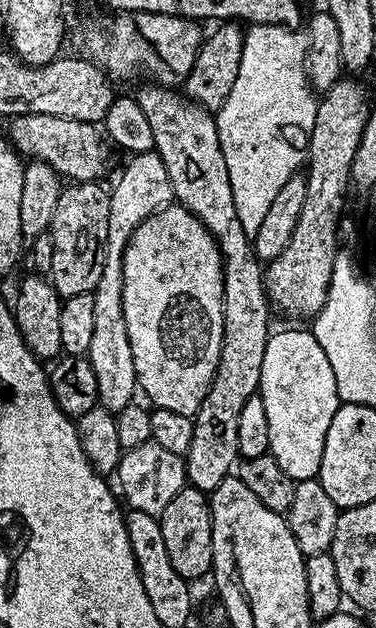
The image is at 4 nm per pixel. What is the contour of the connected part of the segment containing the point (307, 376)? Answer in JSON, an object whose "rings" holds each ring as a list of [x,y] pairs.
{"rings":[[[288,328],[285,332],[273,331],[269,335],[266,354],[262,354],[258,394],[262,398],[262,406],[266,406],[266,423],[270,426],[268,451],[271,456],[292,480],[317,479],[326,430],[330,430],[330,422],[342,401],[338,398],[334,370],[311,331]]]}

